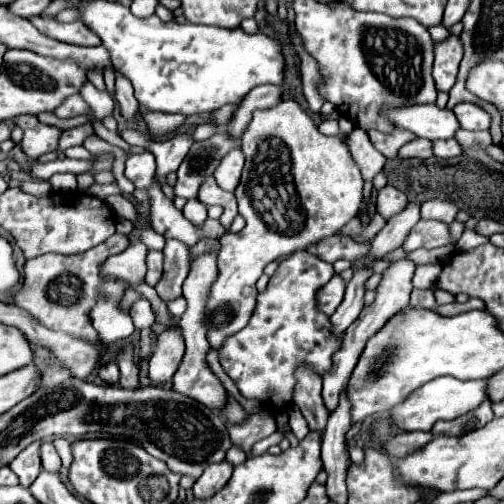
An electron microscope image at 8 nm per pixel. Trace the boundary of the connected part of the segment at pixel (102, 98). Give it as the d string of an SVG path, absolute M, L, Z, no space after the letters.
M90 81L84 83L84 89L80 91L80 95L84 97L84 101L90 105L92 113L102 121L106 115L112 115L112 109L114 109L114 101L110 97L110 93L104 89L104 91L98 91Z

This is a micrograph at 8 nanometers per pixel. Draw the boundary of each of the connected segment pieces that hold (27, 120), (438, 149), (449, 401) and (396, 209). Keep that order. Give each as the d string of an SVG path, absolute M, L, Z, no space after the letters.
M32 115L16 117L16 121L18 121L18 127L22 127L24 131L24 139L22 139L24 153L28 153L30 157L40 157L44 153L58 149L58 139L62 133L58 127L44 125L38 121L38 117L32 117Z
M446 139L446 141L436 141L434 143L434 155L436 157L458 157L462 153L460 145L456 139Z
M440 377L436 381L430 381L428 385L422 385L408 401L404 401L404 405L398 405L390 413L392 413L394 423L402 431L430 431L436 421L456 419L476 409L484 401L488 401L488 379L460 381L456 377Z
M386 185L376 199L376 211L388 221L390 217L398 215L402 209L406 209L408 199L404 193L400 193L398 189L392 189L392 185Z

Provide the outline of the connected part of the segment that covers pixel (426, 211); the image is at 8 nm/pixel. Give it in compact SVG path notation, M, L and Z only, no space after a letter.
M424 201L422 203L422 219L436 219L442 223L452 223L456 217L456 205L450 201Z

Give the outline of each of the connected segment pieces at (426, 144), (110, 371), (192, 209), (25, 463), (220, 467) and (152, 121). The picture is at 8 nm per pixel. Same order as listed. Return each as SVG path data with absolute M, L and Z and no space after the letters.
M416 137L414 141L406 143L398 151L398 157L420 157L420 159L428 159L428 157L432 157L432 141Z
M110 361L108 365L100 367L100 371L98 371L98 377L100 377L104 383L118 385L118 377L120 377L120 373L118 373L118 365L116 365L114 361Z
M190 199L186 203L186 207L184 207L184 217L190 219L192 223L196 223L196 225L202 225L206 221L206 217L208 217L206 207L198 199Z
M36 441L36 445L28 445L28 449L24 449L24 453L20 453L10 463L10 469L18 475L22 487L30 487L42 469L40 467L40 443Z
M228 461L216 463L216 465L208 465L204 469L204 473L200 475L200 479L192 485L192 493L196 499L208 499L212 497L216 491L220 491L224 487L224 483L228 483L232 475L232 465Z
M140 105L140 113L142 113L142 119L146 121L146 127L154 139L160 139L168 133L174 133L186 121L186 115L180 115L180 113L170 115L170 113L160 113L160 111L148 111L142 105Z

